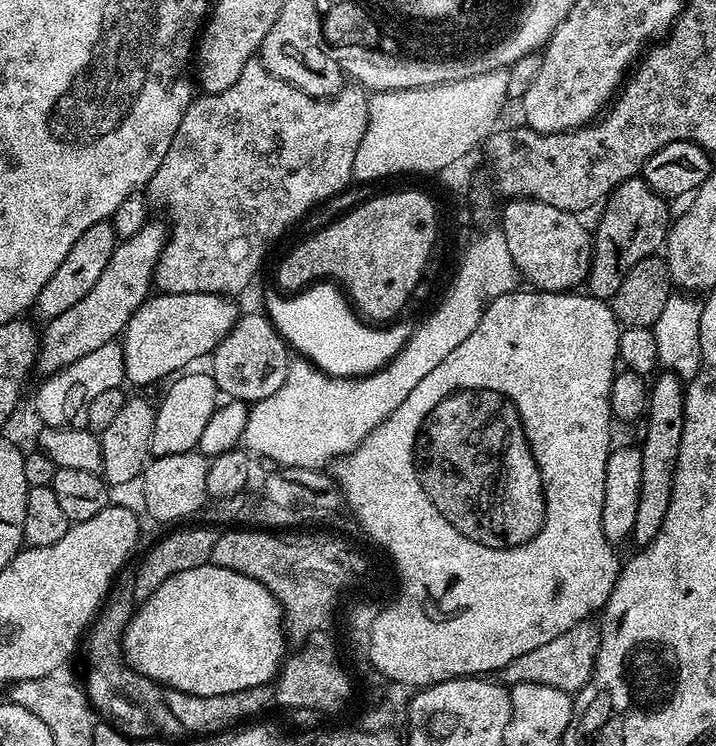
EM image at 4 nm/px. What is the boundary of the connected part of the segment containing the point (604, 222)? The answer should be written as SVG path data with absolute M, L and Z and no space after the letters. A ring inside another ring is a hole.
M631 176L629 180L622 182L607 196L603 208L604 213L601 214L596 228L594 224L592 265L588 271L586 292L596 300L611 302L614 294L618 294L618 286L622 286L622 278L626 278L626 274L630 274L630 270L634 270L634 266L638 266L638 262L642 262L642 258L655 256L665 247L670 227L670 215L668 216L670 204L658 194L654 194L654 190L650 190L650 186L643 178Z

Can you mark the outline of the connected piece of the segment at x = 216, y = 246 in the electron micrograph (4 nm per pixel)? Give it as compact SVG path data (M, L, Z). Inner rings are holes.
M253 58L242 70L241 76L229 89L221 93L200 94L192 101L192 105L182 114L182 122L178 122L178 134L170 142L170 150L166 150L166 158L162 158L162 166L150 178L146 186L146 193L160 208L168 211L167 219L170 221L168 241L158 258L156 267L155 287L160 292L170 294L218 294L229 298L235 297L235 292L240 292L256 276L268 247L291 226L295 220L300 220L315 204L336 196L348 183L353 183L352 167L354 166L354 154L358 154L358 146L362 142L362 134L366 134L366 122L368 121L369 97L365 89L360 86L345 86L331 98L311 96L270 74L266 66L259 59Z

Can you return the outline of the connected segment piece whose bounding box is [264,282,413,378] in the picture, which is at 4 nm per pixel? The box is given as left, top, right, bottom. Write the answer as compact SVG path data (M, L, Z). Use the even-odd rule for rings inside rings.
M318 282L300 293L289 295L290 298L272 288L264 294L264 310L280 336L291 349L297 349L299 355L331 376L371 375L400 352L412 333L413 325L403 320L386 327L360 322L347 297L330 282Z

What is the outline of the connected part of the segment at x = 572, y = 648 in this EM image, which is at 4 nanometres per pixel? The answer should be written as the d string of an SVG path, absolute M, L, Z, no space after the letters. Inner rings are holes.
M591 619L578 622L566 630L566 634L558 634L543 646L530 650L530 654L522 654L498 673L499 683L505 686L522 682L538 682L542 686L554 686L554 690L562 690L569 694L581 692L590 682L592 672L596 668L596 655L600 645L599 627Z

